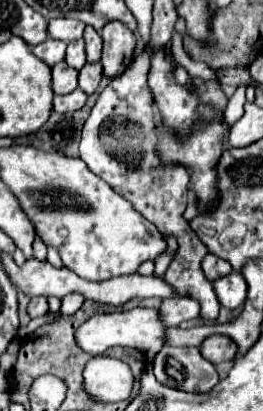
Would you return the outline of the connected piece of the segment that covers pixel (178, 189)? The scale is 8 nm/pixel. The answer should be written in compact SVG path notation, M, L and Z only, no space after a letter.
M150 53L136 55L134 63L126 67L124 75L110 81L110 85L98 95L96 105L82 129L80 157L84 163L102 177L116 193L132 203L132 207L144 215L164 237L178 239L178 253L170 263L162 279L180 295L192 297L200 303L200 317L214 321L218 317L220 303L212 289L212 283L202 271L202 259L208 247L192 233L184 211L188 205L188 181L190 175L184 165L162 163L158 155L158 135L156 135L156 115L152 95L146 83L150 69Z

